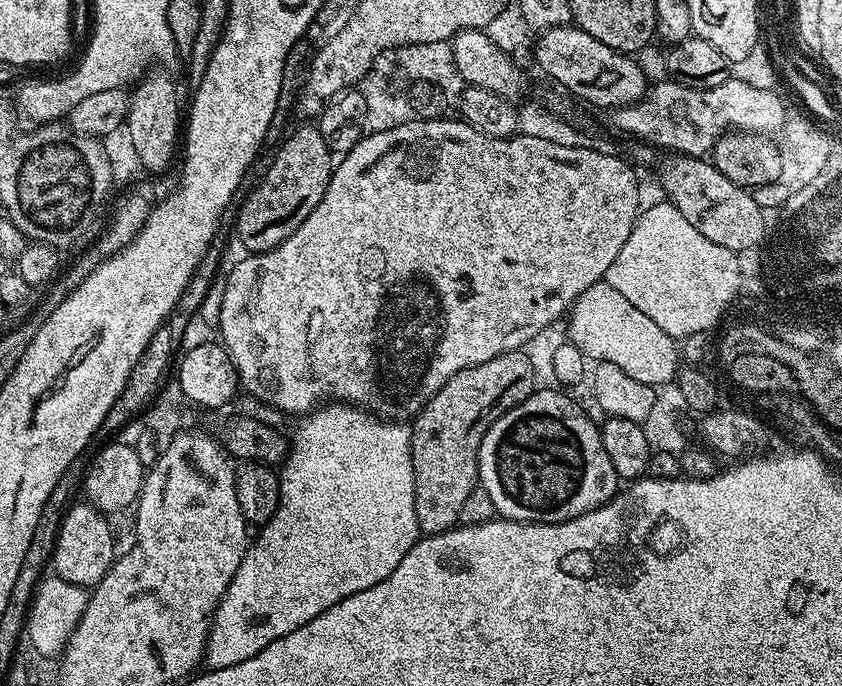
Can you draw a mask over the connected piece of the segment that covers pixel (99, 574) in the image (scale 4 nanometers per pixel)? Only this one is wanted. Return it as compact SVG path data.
M87 502L75 504L65 511L60 521L60 532L56 536L56 549L52 552L50 564L55 575L66 582L74 582L78 586L91 589L112 569L118 556L116 540L112 537L112 528L108 525L109 517L105 513L99 512Z

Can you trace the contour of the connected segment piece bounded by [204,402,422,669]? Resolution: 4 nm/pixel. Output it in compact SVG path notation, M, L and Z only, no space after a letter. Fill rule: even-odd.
M329 402L305 415L304 420L296 428L296 433L291 433L290 447L284 463L279 469L280 501L273 517L259 529L260 537L255 537L254 543L249 547L244 556L242 566L234 574L234 578L228 587L228 593L220 600L216 612L212 616L212 622L208 629L208 646L204 649L204 660L209 669L225 668L226 666L238 666L238 662L246 662L246 658L254 658L270 642L306 626L318 614L330 610L342 598L350 598L350 594L358 594L358 590L370 590L370 586L378 586L394 570L398 570L398 562L410 554L410 550L416 545L422 533L418 526L418 514L414 510L414 462L412 461L412 430L404 422L385 422L365 412L364 409L354 404L343 402Z

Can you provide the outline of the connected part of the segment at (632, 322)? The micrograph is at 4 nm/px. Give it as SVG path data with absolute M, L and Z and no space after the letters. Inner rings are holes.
M601 282L590 286L573 302L566 316L566 335L590 359L602 363L614 363L631 378L653 386L671 385L677 377L678 344L662 330L638 306L626 302L614 286Z

